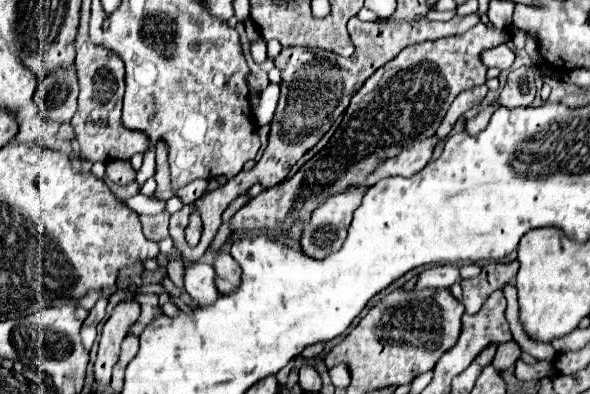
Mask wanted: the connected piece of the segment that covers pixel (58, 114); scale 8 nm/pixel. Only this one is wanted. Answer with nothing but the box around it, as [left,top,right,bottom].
[36,68,76,124]

